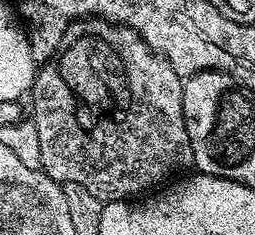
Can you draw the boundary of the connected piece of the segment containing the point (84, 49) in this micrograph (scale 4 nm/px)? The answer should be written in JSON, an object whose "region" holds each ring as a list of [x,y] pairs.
{"region":[[[84,17],[78,21],[72,21],[71,26],[68,27],[61,39],[55,55],[38,66],[35,81],[29,90],[29,102],[31,101],[29,117],[37,127],[37,136],[41,142],[41,168],[43,172],[63,185],[76,184],[78,187],[83,187],[102,203],[138,198],[156,187],[170,182],[176,175],[186,174],[194,166],[195,160],[193,159],[193,147],[189,143],[189,131],[185,127],[183,83],[184,78],[180,77],[177,71],[173,71],[170,63],[164,57],[153,52],[129,27],[115,25],[111,21],[104,21],[101,17]]]}

